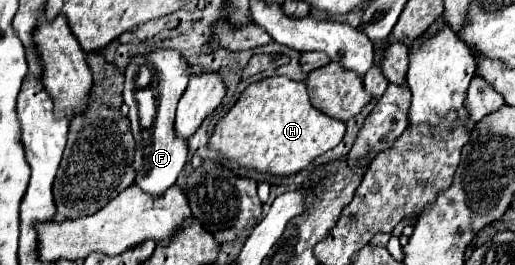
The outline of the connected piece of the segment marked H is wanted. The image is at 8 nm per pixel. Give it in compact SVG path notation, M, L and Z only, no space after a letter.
M271 76L245 88L237 104L217 122L211 136L211 148L223 152L241 166L285 176L307 168L317 156L335 148L341 142L345 128L343 120L313 108L305 82L287 76Z

